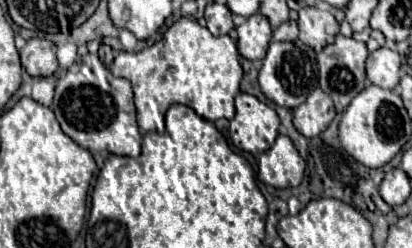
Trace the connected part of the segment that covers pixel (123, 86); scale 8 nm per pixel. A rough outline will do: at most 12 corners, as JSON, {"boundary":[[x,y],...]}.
{"boundary":[[94,54],[58,78],[74,142],[140,154],[132,86]]}

